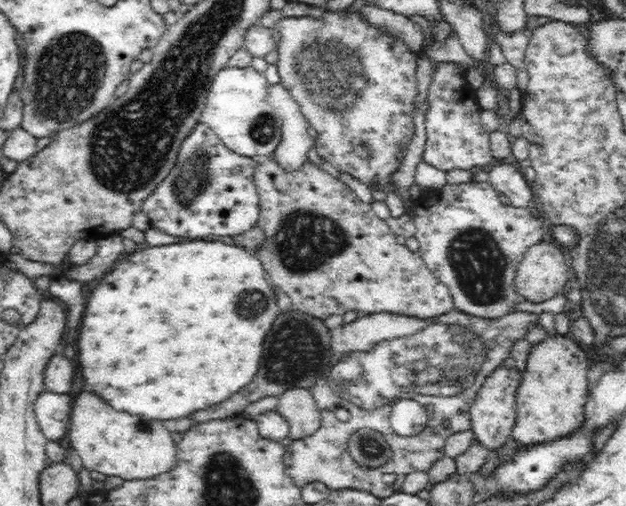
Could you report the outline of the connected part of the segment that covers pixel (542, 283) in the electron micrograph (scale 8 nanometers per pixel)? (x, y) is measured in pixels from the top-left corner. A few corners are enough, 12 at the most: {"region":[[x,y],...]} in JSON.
{"region":[[531,247],[514,275],[515,294],[543,303],[562,294],[566,253]]}

